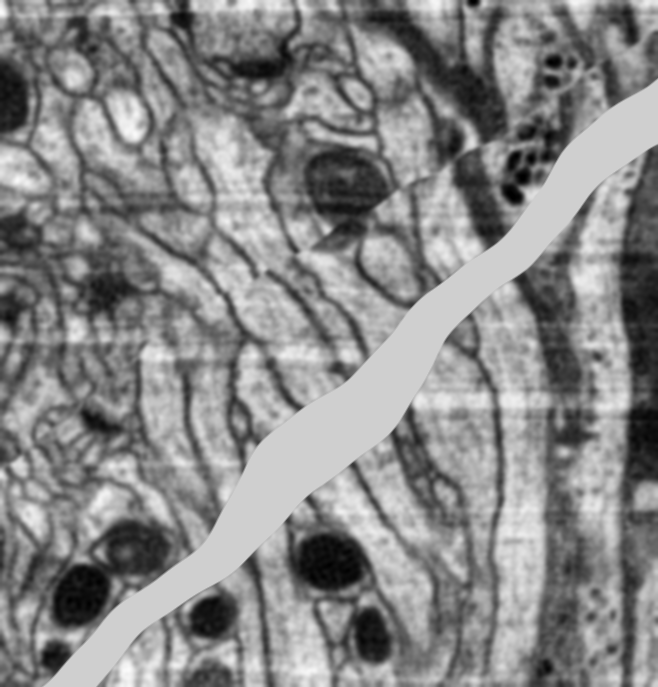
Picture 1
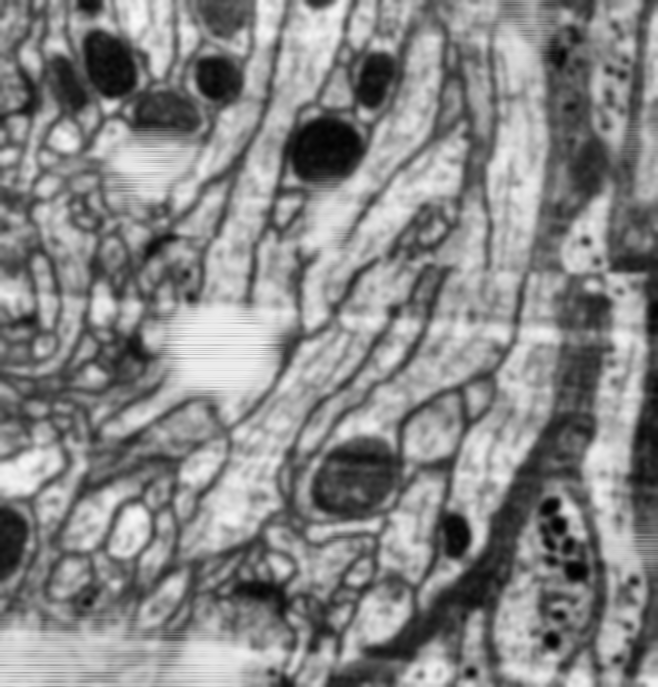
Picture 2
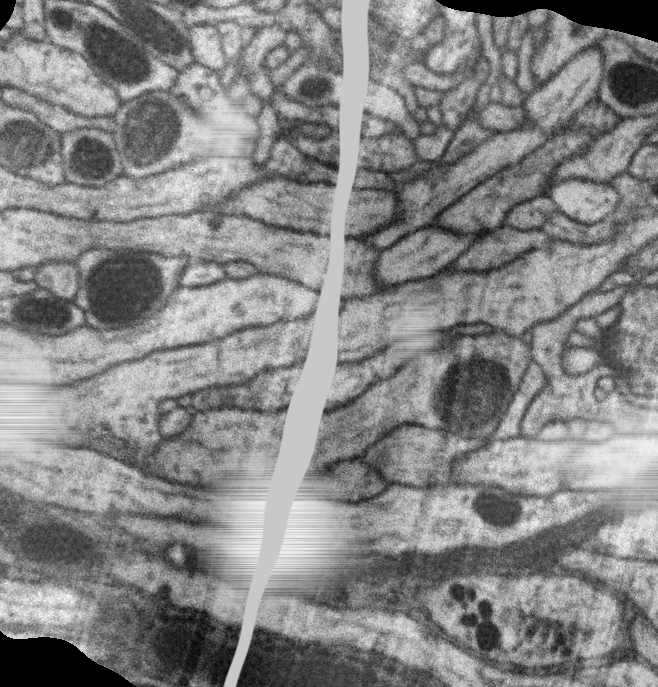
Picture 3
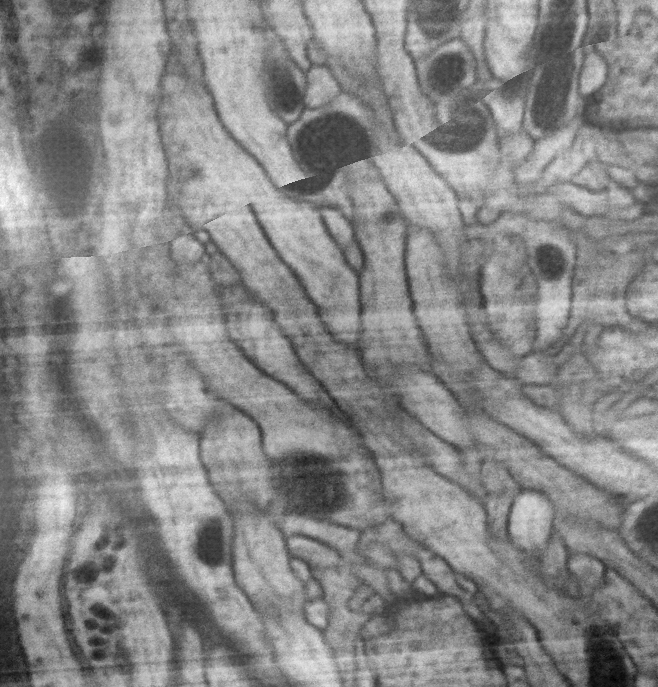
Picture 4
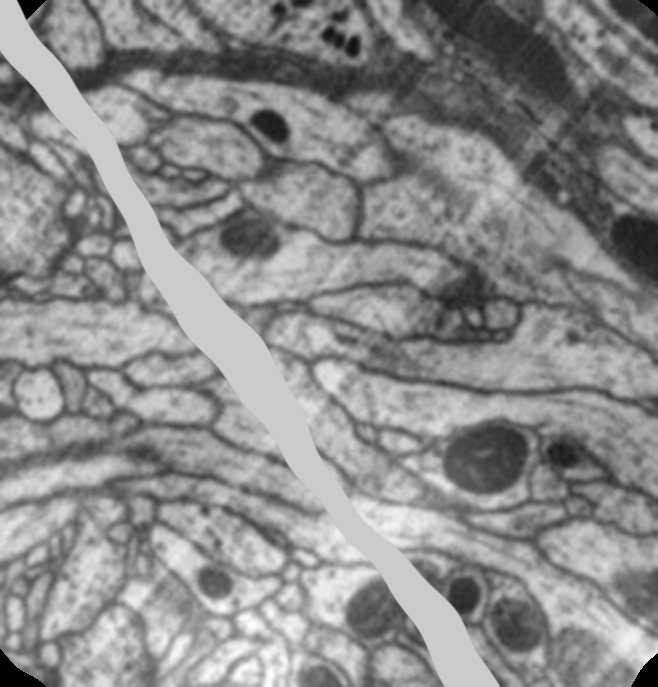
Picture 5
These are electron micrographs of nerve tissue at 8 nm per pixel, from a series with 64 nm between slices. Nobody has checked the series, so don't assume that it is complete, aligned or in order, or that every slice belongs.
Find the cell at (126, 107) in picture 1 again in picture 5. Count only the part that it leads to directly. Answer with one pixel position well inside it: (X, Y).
(39, 395)

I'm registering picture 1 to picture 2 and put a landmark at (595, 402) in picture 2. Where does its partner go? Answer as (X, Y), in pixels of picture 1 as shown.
(578, 334)

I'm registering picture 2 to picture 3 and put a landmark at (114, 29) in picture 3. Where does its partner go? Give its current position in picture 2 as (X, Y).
(82, 50)

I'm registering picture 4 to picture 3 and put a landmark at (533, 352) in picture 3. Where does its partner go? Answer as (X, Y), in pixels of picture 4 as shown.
(369, 529)

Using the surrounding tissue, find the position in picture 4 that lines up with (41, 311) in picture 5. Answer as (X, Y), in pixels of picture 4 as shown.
(477, 575)

